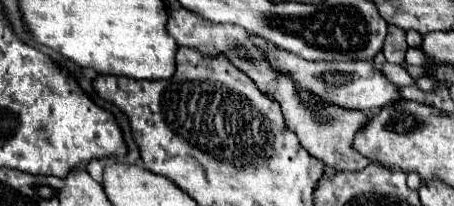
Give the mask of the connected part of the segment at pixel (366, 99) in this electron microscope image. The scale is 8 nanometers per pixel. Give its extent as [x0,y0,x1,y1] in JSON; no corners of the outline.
[266,48,398,110]

